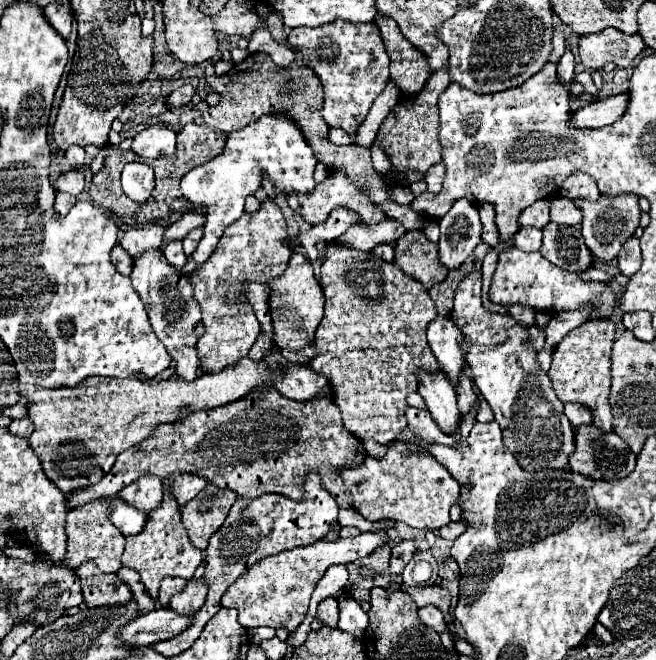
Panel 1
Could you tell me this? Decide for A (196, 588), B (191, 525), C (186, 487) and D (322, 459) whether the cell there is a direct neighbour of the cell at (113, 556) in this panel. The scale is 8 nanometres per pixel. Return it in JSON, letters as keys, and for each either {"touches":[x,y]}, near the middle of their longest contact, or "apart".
{"A":"apart","B":"apart","C":"apart","D":{"touches":[88,501]}}

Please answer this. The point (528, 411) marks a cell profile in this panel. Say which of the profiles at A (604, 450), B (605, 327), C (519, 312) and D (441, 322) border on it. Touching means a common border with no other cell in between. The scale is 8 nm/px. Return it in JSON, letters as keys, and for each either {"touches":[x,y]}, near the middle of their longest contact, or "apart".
{"A":{"touches":[574,447]},"B":{"touches":[554,389]},"C":{"touches":[517,321]},"D":{"touches":[460,341]}}

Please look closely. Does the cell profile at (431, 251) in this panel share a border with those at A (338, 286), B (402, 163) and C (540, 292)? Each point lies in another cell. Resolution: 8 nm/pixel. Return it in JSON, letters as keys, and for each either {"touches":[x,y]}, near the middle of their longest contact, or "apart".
{"A":{"touches":[410,275]},"B":"apart","C":"apart"}

